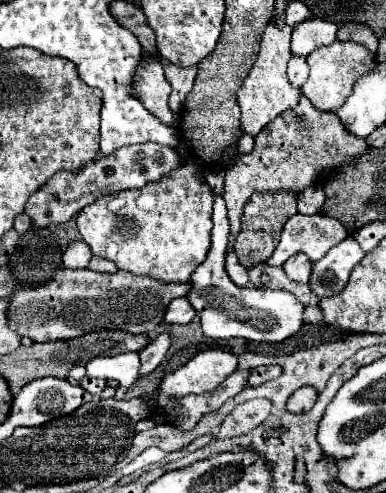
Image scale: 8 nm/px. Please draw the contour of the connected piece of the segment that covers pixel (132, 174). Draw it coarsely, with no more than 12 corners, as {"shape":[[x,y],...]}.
{"shape":[[139,143],[57,173],[25,213],[65,223],[101,195],[143,187],[181,167],[173,147]]}

